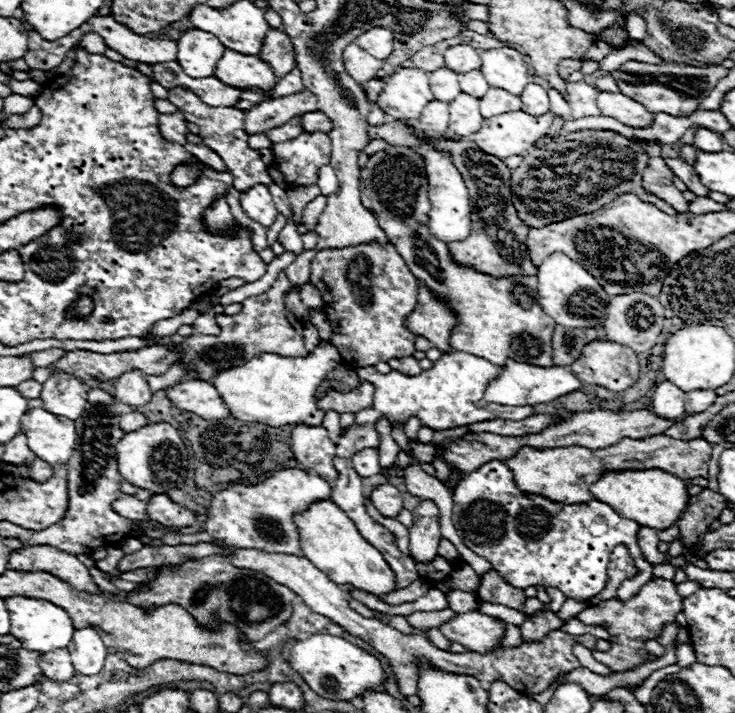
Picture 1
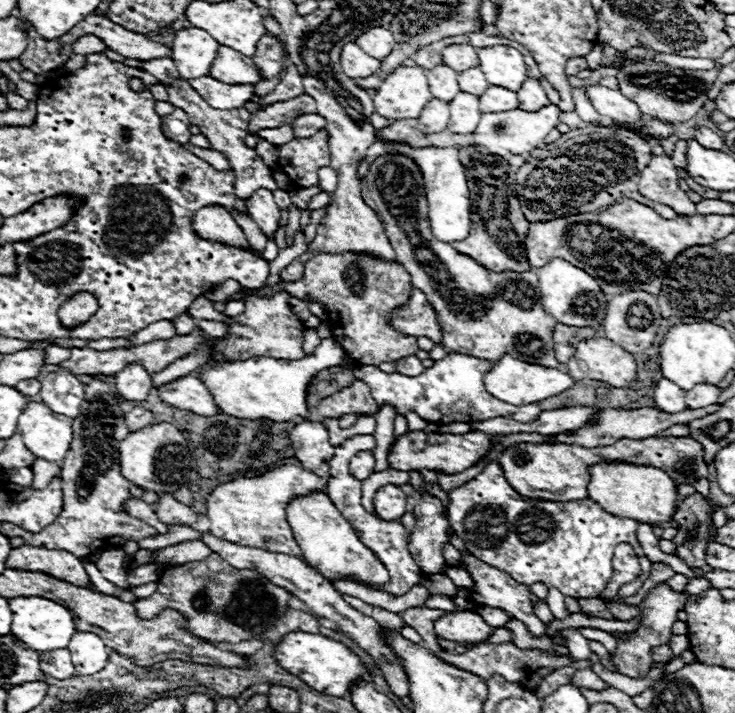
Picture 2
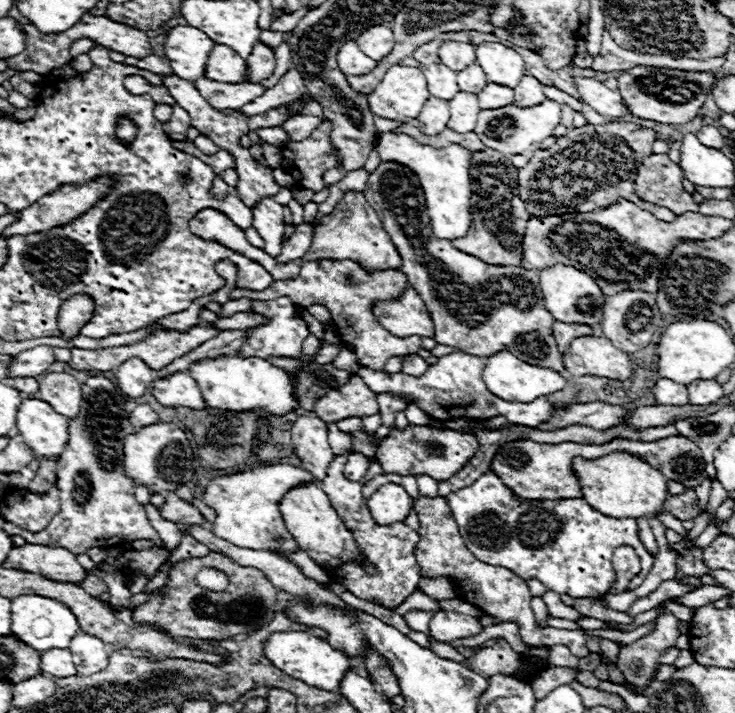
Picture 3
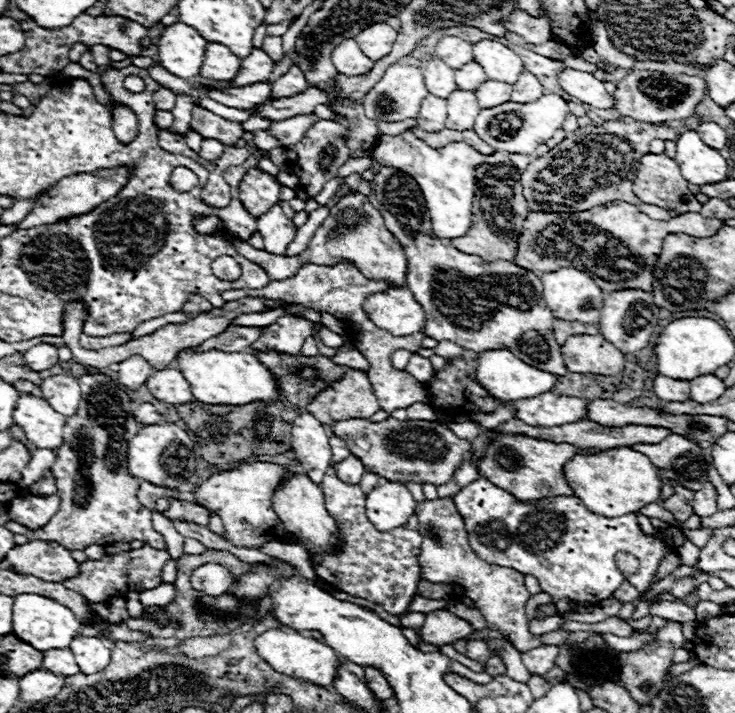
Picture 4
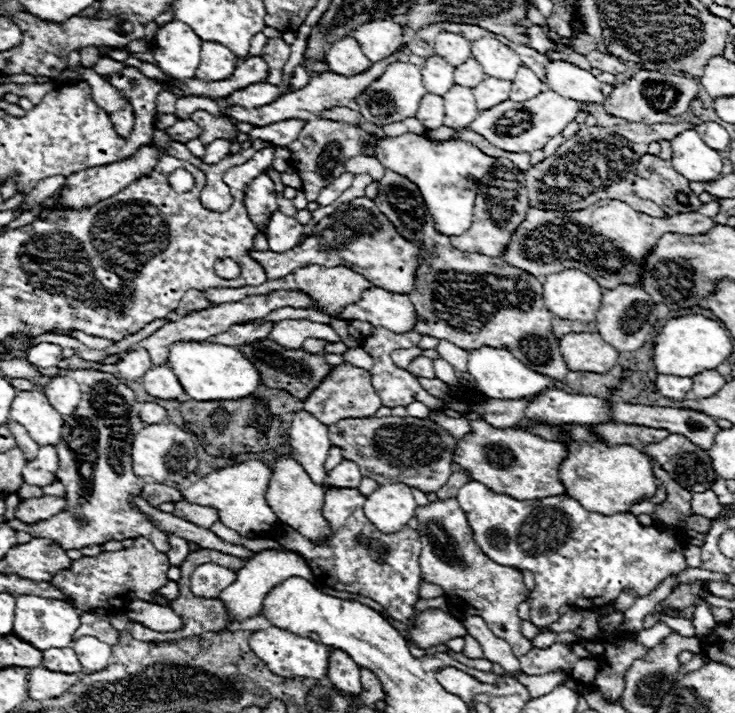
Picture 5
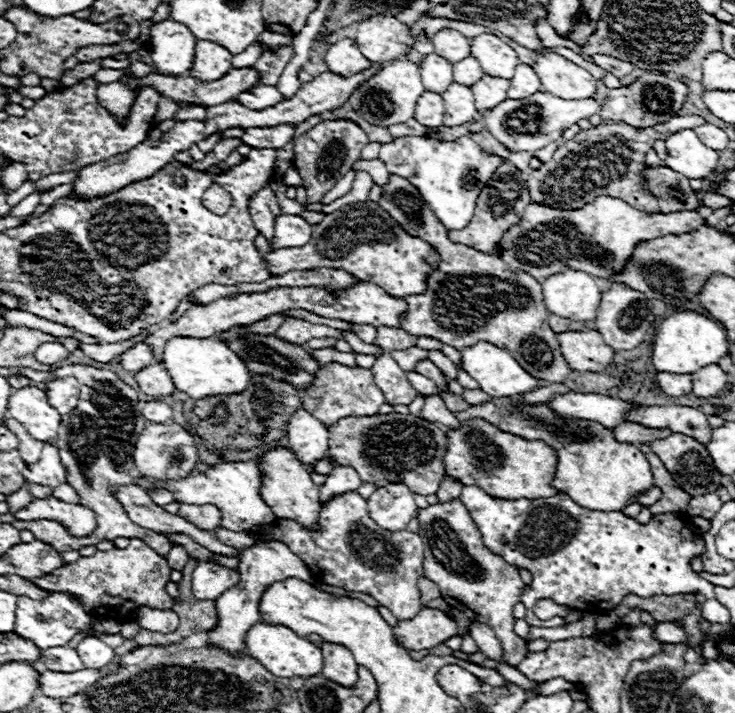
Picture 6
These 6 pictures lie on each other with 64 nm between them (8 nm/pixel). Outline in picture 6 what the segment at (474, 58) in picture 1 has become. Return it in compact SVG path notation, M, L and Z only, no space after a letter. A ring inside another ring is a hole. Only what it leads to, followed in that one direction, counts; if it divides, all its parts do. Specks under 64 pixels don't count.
M440 30L434 38L434 52L440 54L442 58L448 58L448 62L456 64L460 58L470 56L470 40L464 38L456 30Z

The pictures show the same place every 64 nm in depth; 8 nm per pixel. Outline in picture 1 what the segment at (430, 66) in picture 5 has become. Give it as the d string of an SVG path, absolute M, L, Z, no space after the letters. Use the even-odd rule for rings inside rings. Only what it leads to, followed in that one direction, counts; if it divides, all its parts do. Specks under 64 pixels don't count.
M440 68L428 74L434 98L440 98L442 102L452 102L460 94L460 84L458 84L458 74L448 68Z

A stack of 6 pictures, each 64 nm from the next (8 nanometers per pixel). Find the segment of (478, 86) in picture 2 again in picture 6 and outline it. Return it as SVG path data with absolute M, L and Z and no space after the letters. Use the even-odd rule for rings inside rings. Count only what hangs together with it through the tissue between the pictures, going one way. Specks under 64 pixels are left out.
M468 56L462 62L454 64L454 72L452 74L454 74L454 80L456 82L464 82L464 86L472 86L472 84L476 84L484 76L480 64L472 56Z

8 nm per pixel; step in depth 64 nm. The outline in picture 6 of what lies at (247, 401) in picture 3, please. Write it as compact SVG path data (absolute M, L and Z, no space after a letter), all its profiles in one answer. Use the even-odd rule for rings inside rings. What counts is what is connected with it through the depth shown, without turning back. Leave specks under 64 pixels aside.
M172 338L164 348L164 368L174 380L174 386L180 392L186 392L190 398L222 396L222 394L240 394L250 384L250 372L244 360L232 352L224 342L216 338Z

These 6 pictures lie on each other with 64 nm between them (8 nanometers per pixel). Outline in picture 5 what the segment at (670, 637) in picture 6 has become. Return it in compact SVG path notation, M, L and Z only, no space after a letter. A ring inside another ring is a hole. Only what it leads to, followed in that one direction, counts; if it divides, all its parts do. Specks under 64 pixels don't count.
M656 624L654 628L648 628L648 630L640 630L640 632L636 632L636 634L634 634L634 640L636 640L638 644L642 644L642 646L652 648L652 646L660 644L670 632L672 632L672 628L668 628L666 624Z

